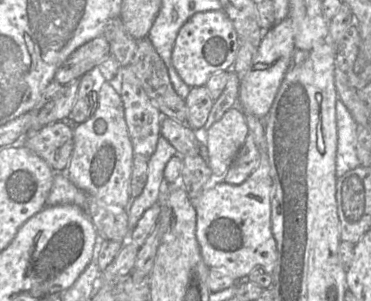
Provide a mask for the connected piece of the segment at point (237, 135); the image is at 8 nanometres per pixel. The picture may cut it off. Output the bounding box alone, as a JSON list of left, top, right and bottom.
[205,106,249,178]

